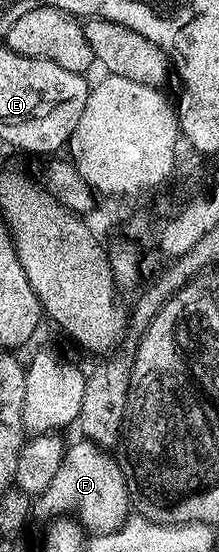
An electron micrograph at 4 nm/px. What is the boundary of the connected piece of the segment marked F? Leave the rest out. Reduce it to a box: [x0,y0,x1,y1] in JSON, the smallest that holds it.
[39,442,130,535]

